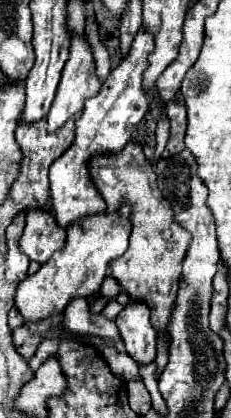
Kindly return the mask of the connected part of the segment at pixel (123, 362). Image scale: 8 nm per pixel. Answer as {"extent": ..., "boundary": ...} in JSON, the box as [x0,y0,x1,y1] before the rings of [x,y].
{"extent":[100,345,140,381],"boundary":[[[106,345],[104,349],[100,349],[100,355],[108,361],[110,369],[112,369],[114,373],[122,375],[126,381],[140,377],[140,373],[138,373],[138,365],[132,361],[130,355],[120,353],[120,351],[116,351],[114,347],[108,347],[108,345]]]}

